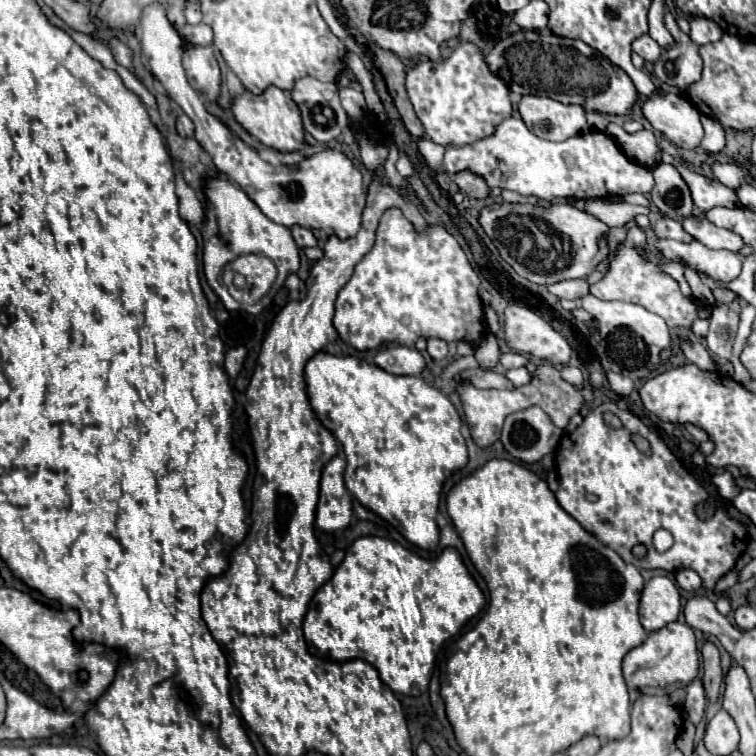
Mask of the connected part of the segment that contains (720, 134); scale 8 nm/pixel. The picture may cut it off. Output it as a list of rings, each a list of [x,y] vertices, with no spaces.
[[[702,116],[702,126],[706,130],[704,138],[702,138],[702,150],[708,152],[708,154],[716,154],[724,148],[726,144],[726,138],[724,138],[724,130],[722,126],[718,124],[718,120],[714,118],[708,118],[708,116]]]

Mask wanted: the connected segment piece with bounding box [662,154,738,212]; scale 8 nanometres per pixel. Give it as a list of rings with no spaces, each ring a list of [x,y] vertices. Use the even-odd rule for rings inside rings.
[[[662,154],[662,160],[674,164],[682,172],[682,178],[690,186],[694,206],[700,208],[702,212],[708,212],[708,210],[712,210],[716,206],[724,206],[724,208],[736,208],[738,206],[738,198],[736,198],[736,194],[734,194],[732,188],[726,188],[718,180],[710,180],[710,178],[706,178],[706,176],[690,170],[688,166],[684,166],[682,162],[678,162],[670,154]]]

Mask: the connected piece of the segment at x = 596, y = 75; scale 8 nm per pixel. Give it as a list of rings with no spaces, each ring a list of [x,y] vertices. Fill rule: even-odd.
[[[516,32],[514,38],[498,42],[494,50],[486,54],[486,62],[490,70],[510,88],[520,88],[524,94],[550,96],[564,104],[580,104],[586,110],[596,110],[602,114],[626,116],[638,100],[638,90],[622,68],[612,66],[608,58],[590,50],[584,42],[572,42],[568,38],[554,36],[552,32]]]

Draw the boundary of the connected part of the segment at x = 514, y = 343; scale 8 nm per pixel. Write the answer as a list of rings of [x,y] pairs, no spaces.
[[[530,308],[504,310],[504,340],[512,352],[530,354],[552,366],[566,366],[572,356],[570,344]]]

